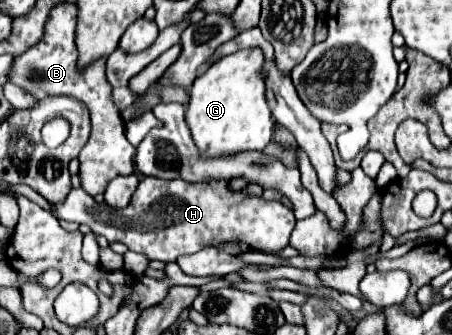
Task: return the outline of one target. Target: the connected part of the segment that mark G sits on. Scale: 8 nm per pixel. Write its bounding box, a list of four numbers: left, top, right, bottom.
[185,48,275,156]

